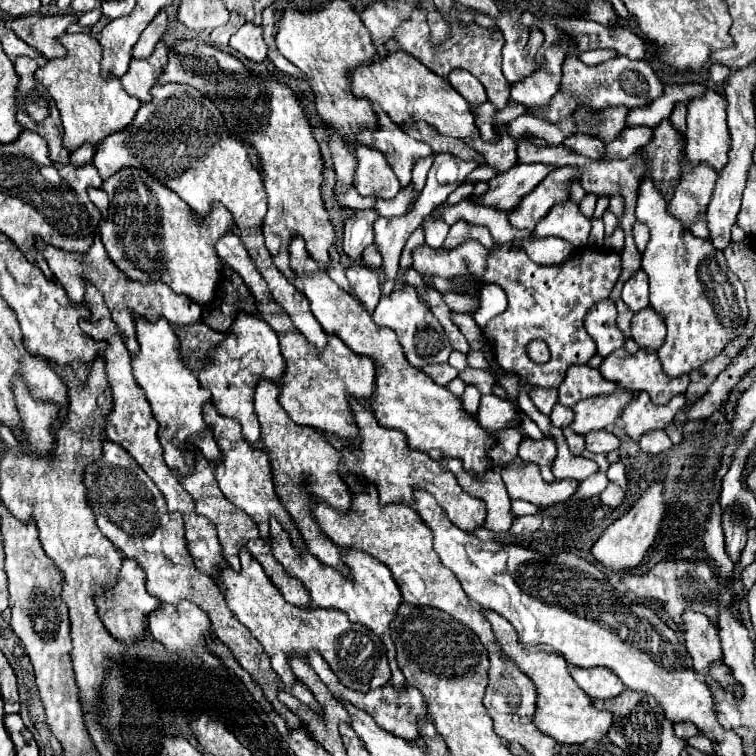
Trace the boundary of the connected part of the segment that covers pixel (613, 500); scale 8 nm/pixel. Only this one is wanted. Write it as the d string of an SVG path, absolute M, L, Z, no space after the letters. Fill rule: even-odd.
M609 484L607 486L607 490L601 494L601 502L603 504L609 504L611 508L617 508L619 504L621 504L621 500L623 500L623 490L621 490L621 486L617 486L617 484Z

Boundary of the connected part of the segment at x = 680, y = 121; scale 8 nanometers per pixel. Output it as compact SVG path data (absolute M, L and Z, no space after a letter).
M675 104L669 120L673 124L673 128L679 132L679 134L685 134L685 114L687 114L687 108L685 104Z

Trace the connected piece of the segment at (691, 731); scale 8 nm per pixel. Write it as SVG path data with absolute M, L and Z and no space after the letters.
M679 722L679 724L675 724L675 734L677 734L679 738L683 738L683 740L695 736L697 732L699 732L699 730L697 730L695 724L691 724L691 722Z

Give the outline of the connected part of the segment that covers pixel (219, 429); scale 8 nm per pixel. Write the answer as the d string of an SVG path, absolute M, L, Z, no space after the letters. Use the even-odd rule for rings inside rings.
M207 404L205 422L213 428L217 446L219 446L221 452L223 452L223 462L217 464L217 470L215 470L215 478L217 478L217 484L219 484L223 496L227 496L237 508L245 510L245 512L255 520L255 524L259 526L261 536L263 536L267 542L271 542L269 518L275 516L275 518L279 520L279 524L283 526L283 530L291 536L295 548L307 550L307 546L303 544L303 536L299 536L299 528L295 528L295 522L291 522L289 512L283 508L283 502L279 500L279 496L275 496L275 484L273 484L271 462L269 462L269 458L267 458L267 452L265 452L263 448L253 448L253 446L249 446L249 444L245 442L243 434L241 434L239 422L237 422L237 420L229 420L229 418L225 418L225 416L219 416L219 412L215 412L215 406L213 406L213 404Z

